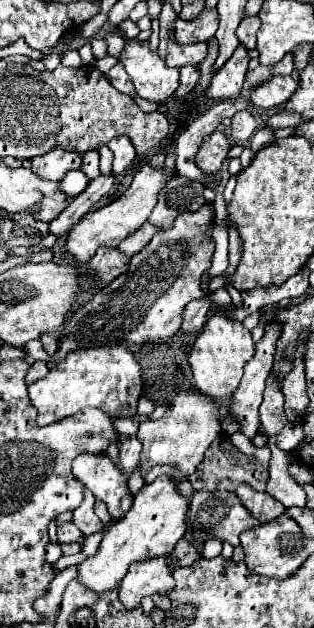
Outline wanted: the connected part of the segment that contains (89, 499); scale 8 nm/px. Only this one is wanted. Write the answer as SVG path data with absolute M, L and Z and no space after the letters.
M86 489L84 491L84 501L80 503L80 507L76 507L74 511L74 517L72 517L72 523L88 537L92 533L100 533L104 531L104 525L100 523L100 519L94 515L94 495Z

